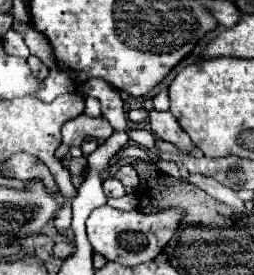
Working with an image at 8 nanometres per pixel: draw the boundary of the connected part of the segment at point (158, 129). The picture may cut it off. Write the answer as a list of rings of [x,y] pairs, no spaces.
[[[149,110],[149,122],[151,122],[151,130],[155,136],[159,136],[167,142],[173,142],[185,154],[195,152],[195,146],[191,144],[189,136],[183,132],[183,128],[179,126],[179,122],[175,120],[175,116],[171,112]]]

